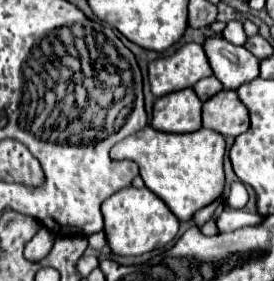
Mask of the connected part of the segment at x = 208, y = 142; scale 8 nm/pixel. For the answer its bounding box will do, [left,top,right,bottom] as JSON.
[111,126,225,220]

